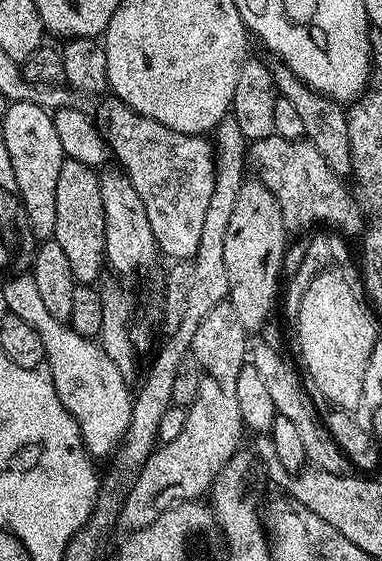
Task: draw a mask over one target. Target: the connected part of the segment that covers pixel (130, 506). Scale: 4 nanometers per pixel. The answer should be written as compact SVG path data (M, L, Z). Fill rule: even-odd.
M218 305L214 311L207 313L207 317L203 317L203 321L199 321L199 329L195 329L195 341L191 352L201 367L203 376L199 397L195 397L193 404L186 410L179 437L175 437L175 441L170 443L161 443L154 449L151 457L147 457L139 477L135 477L135 485L131 485L123 501L119 520L122 532L138 531L151 526L161 513L174 503L200 500L201 494L204 491L206 494L212 488L214 479L227 465L227 461L231 461L231 457L238 454L240 447L237 446L241 443L241 431L246 430L246 425L239 413L239 400L235 397L235 381L239 381L239 369L247 366L245 339L247 339L247 332L243 329L243 325L239 325L232 307L228 305Z

